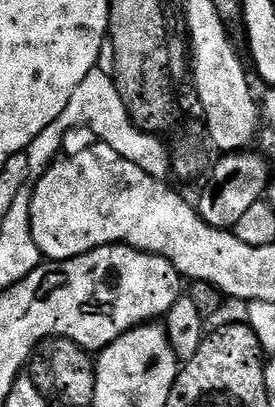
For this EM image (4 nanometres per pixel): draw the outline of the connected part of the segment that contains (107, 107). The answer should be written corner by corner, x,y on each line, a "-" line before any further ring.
102,70
91,72
89,78
85,78
85,82
77,86
77,90
73,90
69,106
65,106
63,113
53,122
49,122
49,126
45,126
45,130
41,130
41,134
37,134
37,138
33,138
33,142
26,148
32,177
38,178
45,174
49,165
64,151
63,139
70,134
71,128
77,127
78,124
88,124
99,135
96,137
102,143
113,146
113,150
117,150
121,158
133,162
133,166
145,170
145,174
161,181
168,179
167,175
171,172
171,156
167,153
166,146
159,141
162,139
144,131
131,121
131,113
115,88
114,79
108,73
106,76

